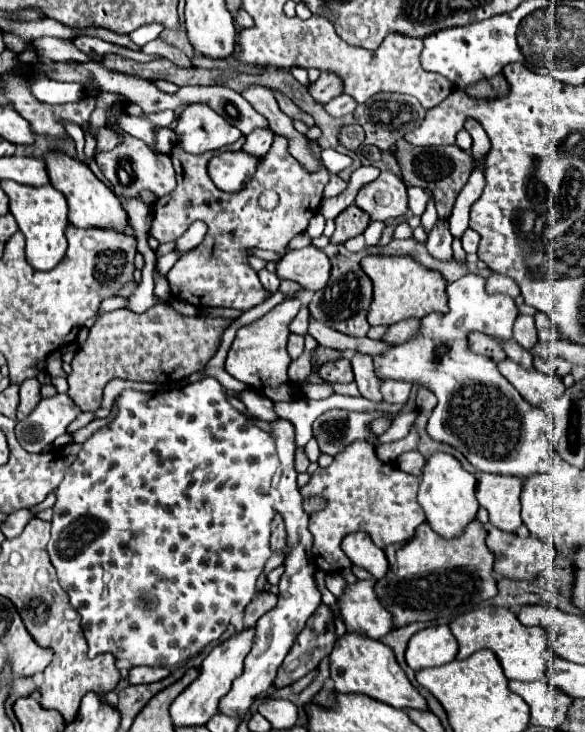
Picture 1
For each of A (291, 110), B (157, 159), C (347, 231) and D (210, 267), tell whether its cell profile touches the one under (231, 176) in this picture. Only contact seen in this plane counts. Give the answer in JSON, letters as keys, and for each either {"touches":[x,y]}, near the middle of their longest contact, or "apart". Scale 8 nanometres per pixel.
{"A":"apart","B":"apart","C":"apart","D":{"touches":[213,181]}}

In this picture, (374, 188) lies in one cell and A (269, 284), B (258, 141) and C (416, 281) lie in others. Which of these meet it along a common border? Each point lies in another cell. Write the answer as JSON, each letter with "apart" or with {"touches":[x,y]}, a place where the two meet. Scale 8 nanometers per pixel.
{"A":"apart","B":"apart","C":"apart"}

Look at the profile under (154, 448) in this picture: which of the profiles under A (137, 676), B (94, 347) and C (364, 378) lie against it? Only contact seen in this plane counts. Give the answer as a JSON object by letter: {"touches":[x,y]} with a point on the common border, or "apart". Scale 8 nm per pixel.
{"A":{"touches":[153,666]},"B":{"touches":[181,383]},"C":"apart"}

